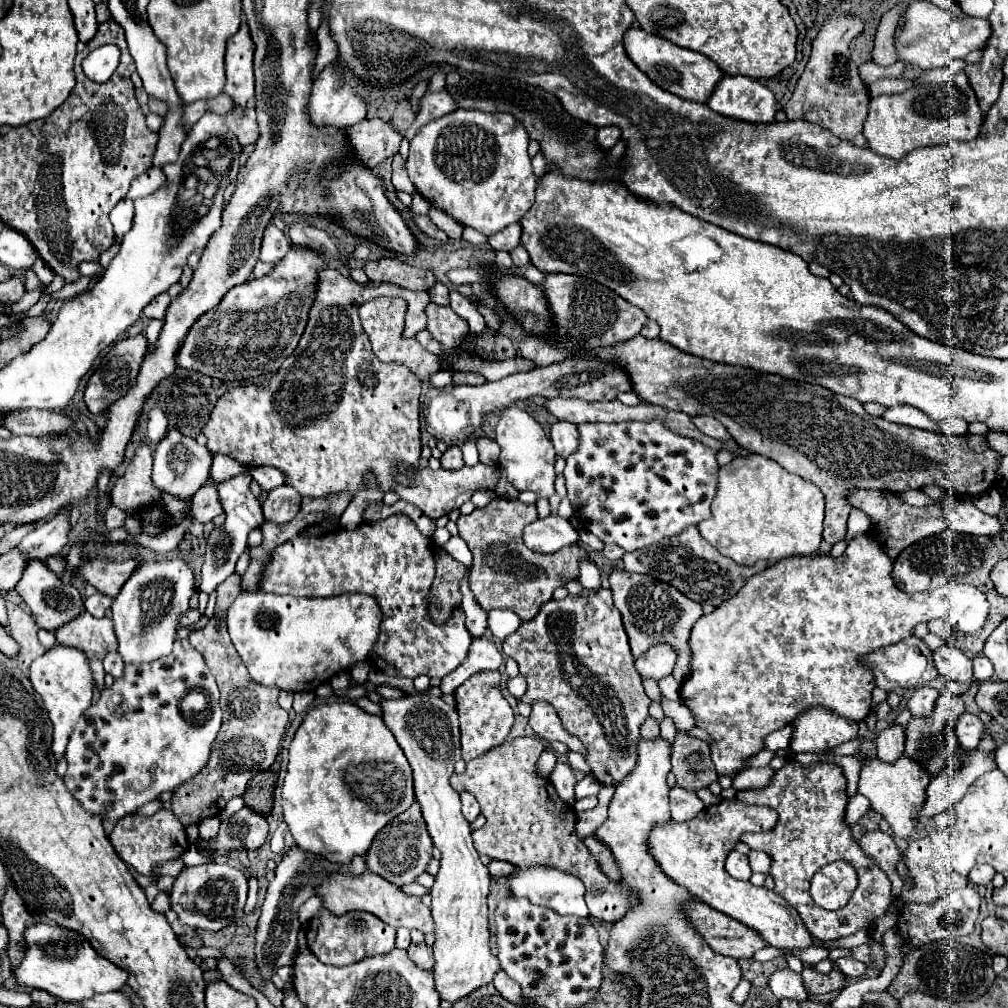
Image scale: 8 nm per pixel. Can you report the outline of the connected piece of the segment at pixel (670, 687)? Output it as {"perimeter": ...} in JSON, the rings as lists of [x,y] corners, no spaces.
{"perimeter":[[[673,676],[661,678],[661,680],[659,680],[659,688],[661,688],[661,694],[663,694],[665,698],[669,698],[669,700],[681,700],[681,698],[679,698],[679,688],[681,688],[681,684],[679,684]]]}

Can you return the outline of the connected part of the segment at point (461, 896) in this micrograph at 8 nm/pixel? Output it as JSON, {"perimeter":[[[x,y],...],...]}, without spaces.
{"perimeter":[[[407,696],[401,700],[383,700],[383,720],[387,728],[397,738],[401,750],[405,752],[415,778],[415,798],[421,804],[423,818],[427,822],[427,830],[433,838],[433,844],[443,852],[441,854],[441,868],[435,876],[435,884],[431,888],[431,914],[435,920],[435,944],[433,944],[433,976],[435,988],[439,990],[441,1000],[457,1002],[459,998],[467,996],[469,992],[485,986],[493,980],[495,972],[499,970],[497,958],[489,950],[489,922],[487,922],[487,894],[489,894],[489,872],[487,866],[481,864],[477,850],[473,848],[471,840],[471,826],[461,814],[461,800],[459,794],[451,788],[449,778],[453,774],[453,762],[461,758],[461,744],[459,744],[459,722],[457,710],[445,704],[437,696]]]}

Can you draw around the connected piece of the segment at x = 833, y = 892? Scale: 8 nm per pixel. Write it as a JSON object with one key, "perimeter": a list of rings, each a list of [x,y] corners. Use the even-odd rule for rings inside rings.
{"perimeter":[[[833,862],[813,876],[811,898],[825,910],[837,910],[848,903],[857,884],[857,874],[847,862]]]}

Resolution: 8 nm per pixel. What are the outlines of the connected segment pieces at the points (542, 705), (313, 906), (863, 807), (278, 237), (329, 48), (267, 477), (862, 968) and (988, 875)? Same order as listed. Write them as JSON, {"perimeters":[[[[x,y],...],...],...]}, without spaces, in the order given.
{"perimeters":[[[[533,702],[531,704],[531,716],[529,716],[529,726],[533,728],[533,732],[549,742],[555,742],[555,740],[561,740],[569,746],[569,750],[575,750],[575,752],[581,752],[585,754],[585,748],[583,744],[567,734],[561,726],[561,720],[557,716],[557,712],[547,704],[547,702]]],[[[311,896],[301,908],[299,908],[299,922],[303,928],[307,928],[307,922],[313,918],[313,914],[321,908],[321,898],[319,896]]],[[[855,794],[849,798],[849,804],[847,804],[847,812],[845,812],[845,822],[851,826],[855,824],[869,808],[869,802],[863,794]]],[[[269,224],[267,230],[265,230],[265,236],[263,236],[259,260],[269,262],[269,264],[277,264],[277,262],[287,254],[289,248],[291,248],[291,242],[289,242],[289,238],[285,236],[285,232],[281,232],[281,230],[275,228],[273,224]]],[[[321,24],[319,32],[317,32],[317,40],[319,40],[319,50],[317,50],[317,62],[315,62],[315,70],[313,70],[313,82],[319,78],[319,74],[325,70],[325,66],[329,66],[331,60],[337,56],[337,46],[329,38],[329,28],[325,28],[325,24]]],[[[271,466],[251,468],[249,474],[261,486],[261,490],[265,490],[265,492],[269,492],[269,490],[273,490],[273,488],[283,484],[283,474],[277,468],[271,468]]],[[[839,958],[837,960],[837,966],[841,968],[841,972],[845,976],[851,976],[851,978],[859,978],[859,976],[865,976],[867,972],[867,966],[855,958]]],[[[981,864],[981,866],[975,866],[975,868],[969,872],[969,882],[971,882],[971,884],[987,886],[993,876],[995,876],[995,870],[993,870],[991,866],[987,866],[987,864]]]]}

